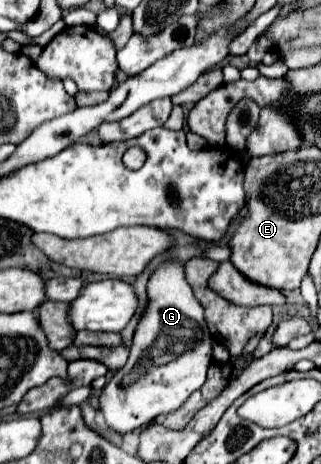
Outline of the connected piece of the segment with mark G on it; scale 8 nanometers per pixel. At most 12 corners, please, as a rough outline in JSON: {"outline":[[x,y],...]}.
{"outline":[[183,263],[159,265],[99,399],[135,431],[203,387],[213,337]]}

